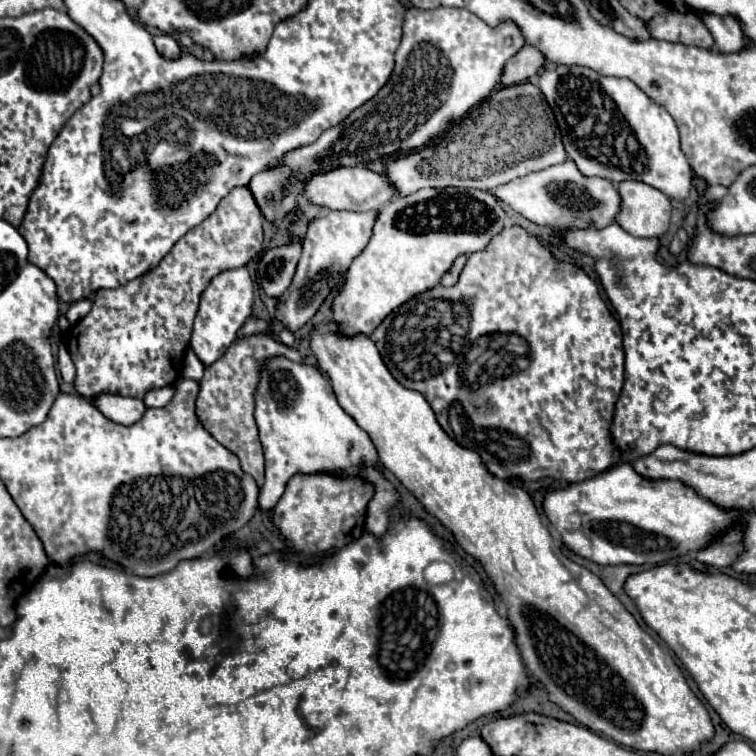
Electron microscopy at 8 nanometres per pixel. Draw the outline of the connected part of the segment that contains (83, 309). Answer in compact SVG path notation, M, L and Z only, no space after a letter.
M84 299L84 301L74 303L74 305L68 309L66 317L68 317L68 321L70 321L70 323L74 323L74 321L82 319L90 309L92 309L92 301L90 301L90 299Z

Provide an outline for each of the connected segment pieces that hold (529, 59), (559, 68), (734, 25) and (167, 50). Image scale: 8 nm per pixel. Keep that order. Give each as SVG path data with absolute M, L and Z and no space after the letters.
M524 45L506 63L506 67L502 71L502 77L500 77L500 87L518 85L518 83L524 83L524 81L532 79L542 65L546 65L546 59L542 57L542 53L538 49L534 49L532 45Z
M556 65L546 69L538 87L554 111L568 157L584 177L602 177L612 183L642 181L676 201L684 201L690 195L690 163L680 149L680 135L674 119L666 109L646 97L646 93L642 93L642 89L638 89L630 79L604 77L580 65Z
M706 13L702 15L702 19L710 29L720 53L740 53L746 47L746 37L742 33L740 23L734 17L720 17Z
M166 33L154 35L154 45L156 45L156 49L158 49L164 57L176 57L176 55L182 51L180 45L174 41L174 37L172 37L172 35L166 35Z

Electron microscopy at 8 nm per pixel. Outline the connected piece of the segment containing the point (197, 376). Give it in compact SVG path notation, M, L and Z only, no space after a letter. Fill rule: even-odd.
M186 349L182 377L184 377L184 379L194 379L194 381L200 381L200 379L202 379L202 371L204 371L204 365L200 363L200 359L194 355L194 351L192 351L192 349Z

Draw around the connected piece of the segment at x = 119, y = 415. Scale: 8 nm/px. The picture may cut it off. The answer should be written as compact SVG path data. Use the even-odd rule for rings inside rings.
M100 395L96 397L96 407L102 415L120 425L134 425L142 419L146 405L136 397L120 397L120 395Z

